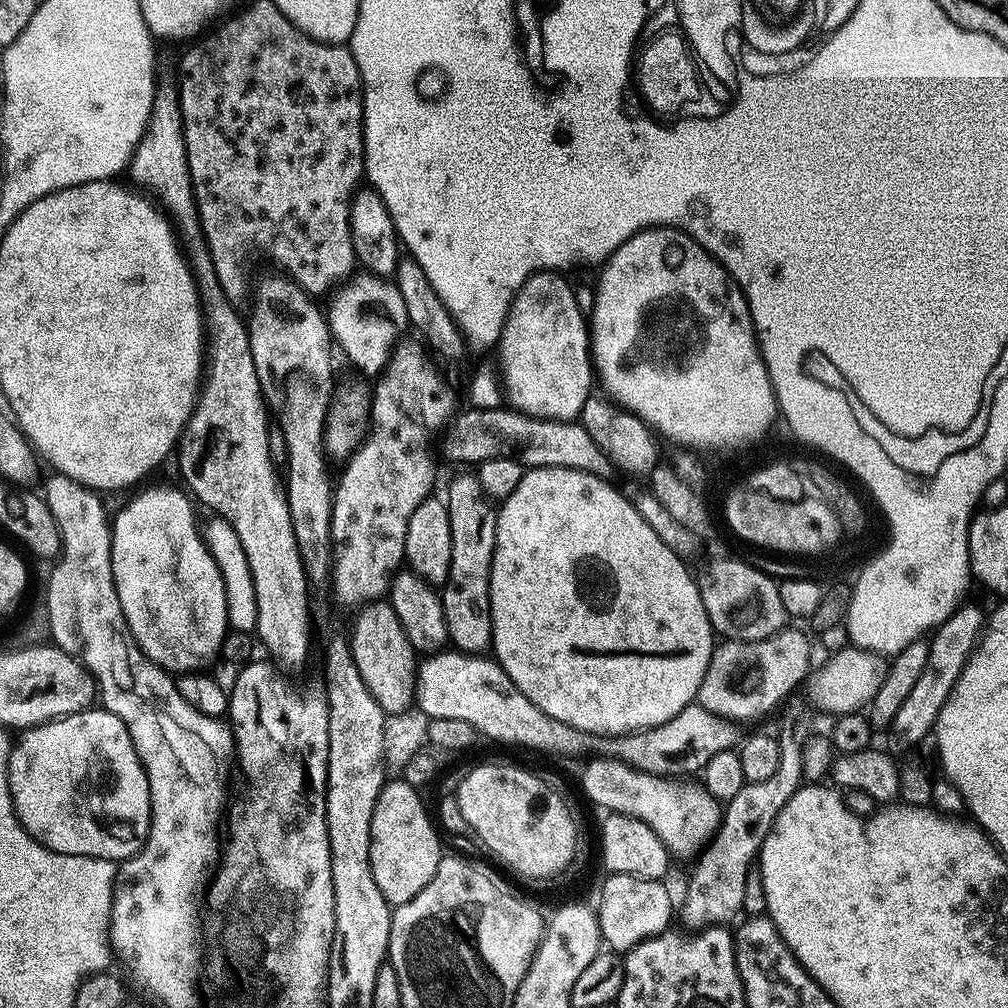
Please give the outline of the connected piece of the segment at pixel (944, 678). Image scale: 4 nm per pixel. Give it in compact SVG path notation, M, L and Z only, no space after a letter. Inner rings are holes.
M961 603L956 612L950 614L950 618L940 623L939 628L935 629L934 635L928 640L930 658L926 658L926 670L922 670L918 682L910 690L909 697L903 702L890 725L895 732L890 742L896 750L908 750L922 741L927 734L929 737L935 729L937 716L941 713L946 698L954 690L966 662L986 631L986 612L983 612L978 605L968 603Z

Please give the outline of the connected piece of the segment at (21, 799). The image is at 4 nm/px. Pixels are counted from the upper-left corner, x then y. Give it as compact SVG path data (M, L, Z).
M93 706L85 711L76 712L72 716L61 716L58 720L50 720L46 724L38 724L19 733L12 745L12 753L8 759L8 785L12 795L12 806L23 828L36 841L49 848L51 852L60 852L64 856L93 856L103 860L121 862L137 855L148 841L148 831L152 825L152 803L150 802L150 786L144 773L142 762L134 750L134 742L130 738L128 728L117 716L100 706Z

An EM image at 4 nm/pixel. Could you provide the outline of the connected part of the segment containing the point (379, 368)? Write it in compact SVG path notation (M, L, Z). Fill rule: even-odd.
M359 274L353 275L351 277L351 280L347 283L346 287L348 287L348 289L346 289L345 292L342 293L341 296L337 298L336 305L334 305L332 308L332 318L330 314L330 332L331 335L334 337L335 343L338 345L338 348L339 348L338 343L340 343L341 350L344 351L346 355L348 355L349 362L352 363L354 367L361 368L361 370L364 371L366 375L372 376L371 378L376 378L379 377L380 374L383 372L384 368L387 367L388 361L394 349L397 347L398 339L396 340L396 332L394 329L383 328L382 325L376 324L375 318L372 317L372 308L377 308L378 311L385 312L385 314L388 315L388 320L390 323L402 324L402 326L404 326L408 324L408 315L406 314L406 302L402 302L402 294L399 292L399 290L397 290L395 283L385 282L383 279L381 279L381 277L373 276L371 274L360 274L360 275L364 276L359 276Z

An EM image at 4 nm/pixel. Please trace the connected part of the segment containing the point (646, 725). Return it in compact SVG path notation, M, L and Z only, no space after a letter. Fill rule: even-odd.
M533 468L525 471L522 482L518 482L518 490L514 490L514 494L510 494L499 505L496 513L496 545L494 546L492 573L490 574L490 606L492 607L492 643L490 648L491 651L496 651L494 653L496 663L504 667L505 674L514 682L514 686L518 686L521 694L530 702L534 702L534 706L538 706L538 710L542 710L549 718L558 718L558 722L566 722L580 732L589 732L591 736L626 736L629 733L658 728L666 722L670 722L685 706L693 703L699 697L702 678L710 666L714 633L710 618L706 614L706 606L702 606L702 594L697 577L691 576L682 557L674 550L670 550L670 546L666 546L666 542L662 542L662 538L658 538L658 534L654 534L654 530L650 530L646 518L642 518L642 514L638 514L635 503L631 499L627 500L618 489L611 488L606 481L607 479L594 476L590 472L579 472L573 468Z

